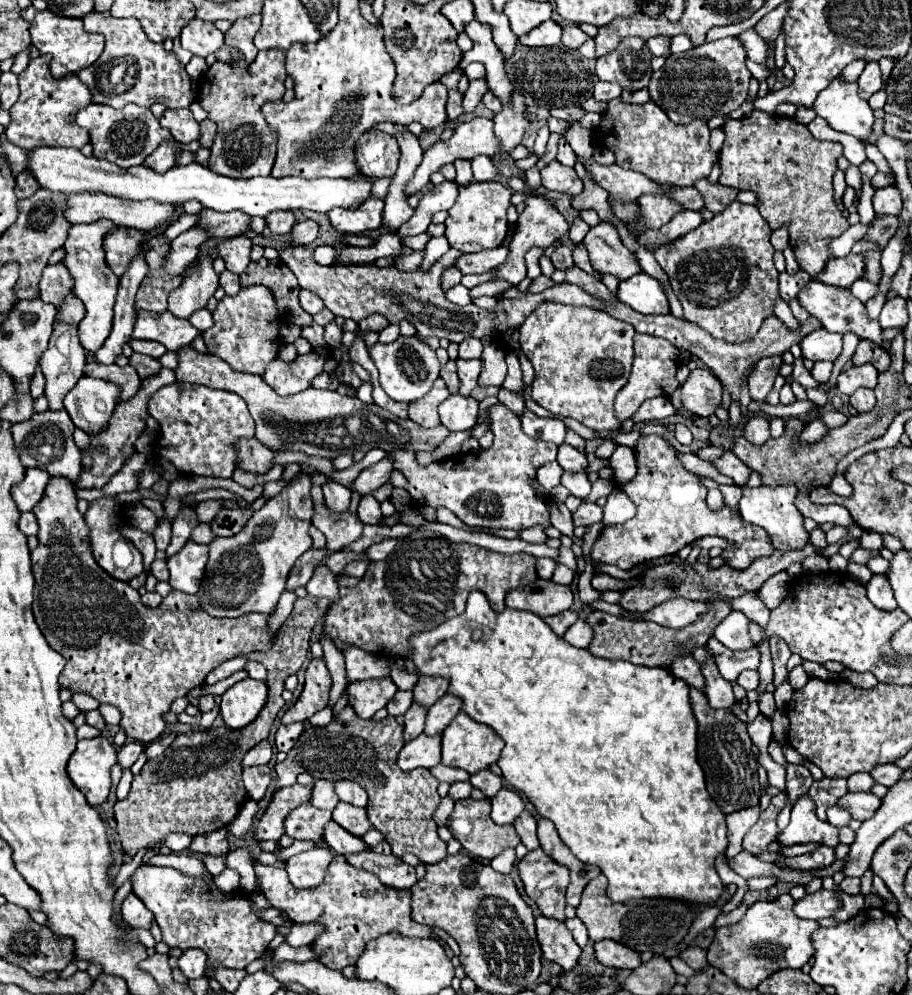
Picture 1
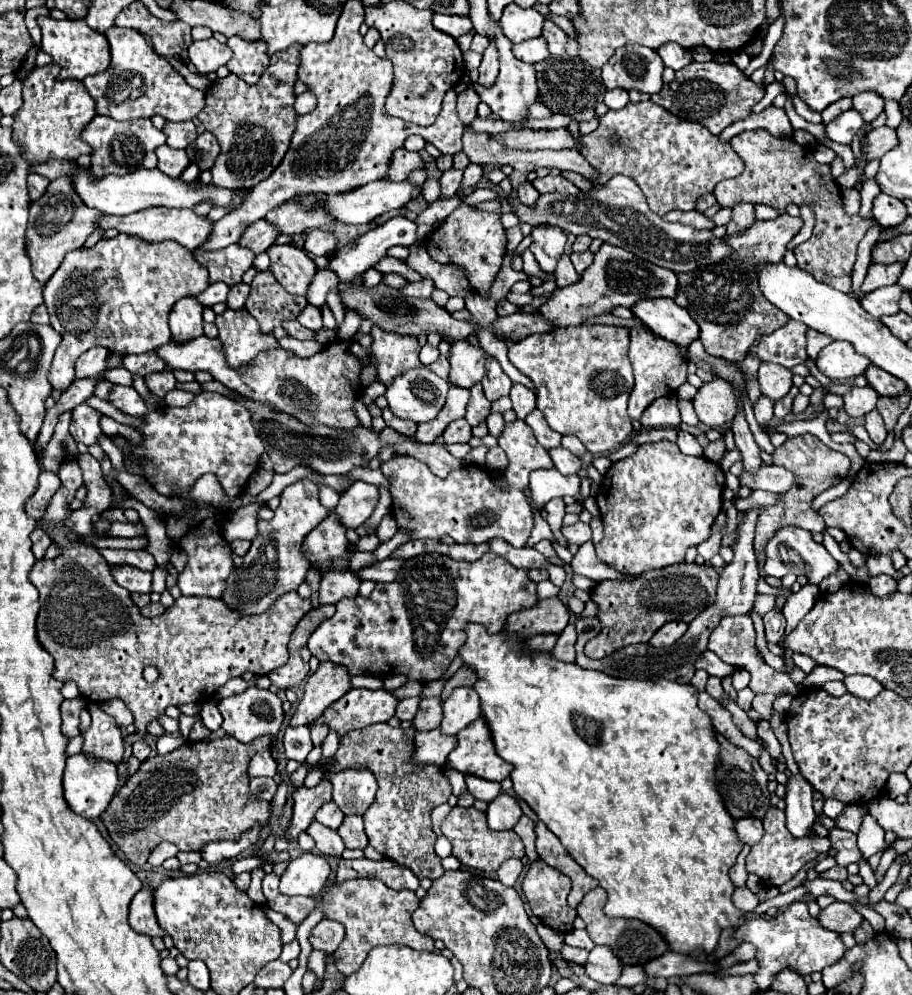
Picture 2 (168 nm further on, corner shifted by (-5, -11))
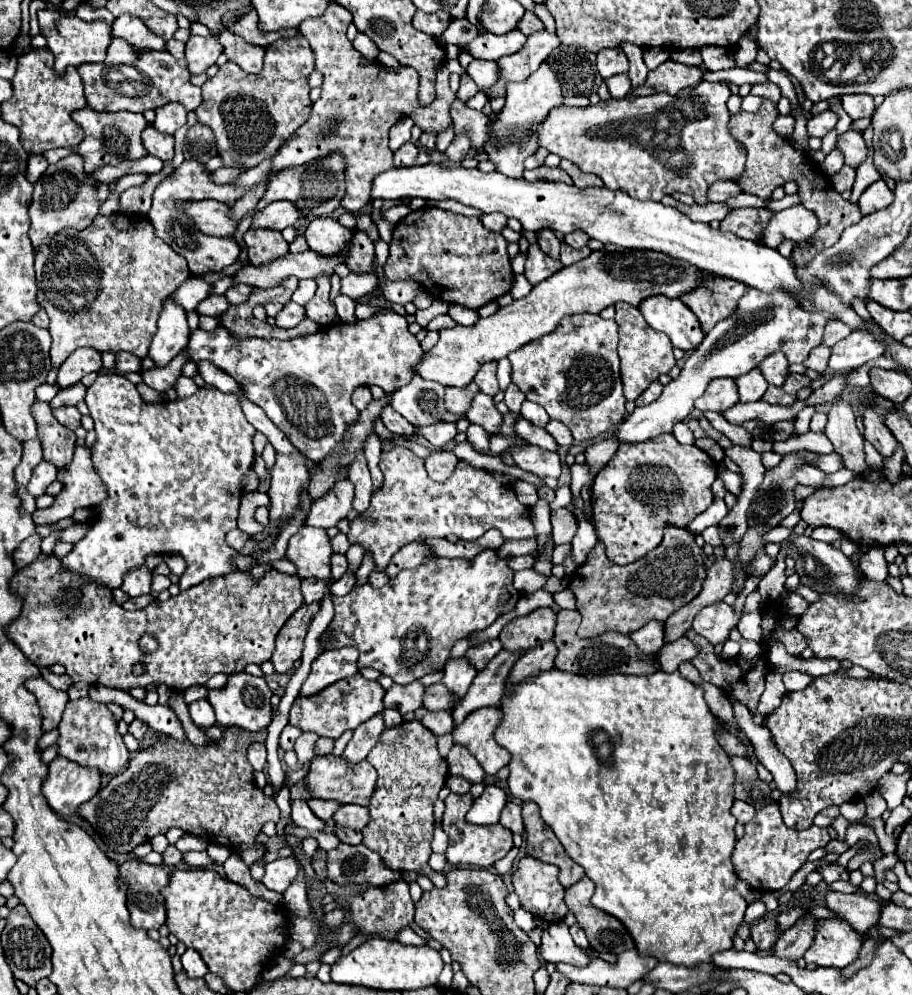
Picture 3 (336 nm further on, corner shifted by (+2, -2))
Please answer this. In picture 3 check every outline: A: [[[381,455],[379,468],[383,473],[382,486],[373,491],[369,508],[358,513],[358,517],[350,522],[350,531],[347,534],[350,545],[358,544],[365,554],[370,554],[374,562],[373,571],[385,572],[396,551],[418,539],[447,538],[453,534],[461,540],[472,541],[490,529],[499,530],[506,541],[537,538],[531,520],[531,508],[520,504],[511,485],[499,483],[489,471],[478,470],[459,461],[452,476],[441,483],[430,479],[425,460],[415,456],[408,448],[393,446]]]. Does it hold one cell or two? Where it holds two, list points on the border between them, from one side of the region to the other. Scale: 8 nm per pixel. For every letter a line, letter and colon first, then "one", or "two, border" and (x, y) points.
A: one

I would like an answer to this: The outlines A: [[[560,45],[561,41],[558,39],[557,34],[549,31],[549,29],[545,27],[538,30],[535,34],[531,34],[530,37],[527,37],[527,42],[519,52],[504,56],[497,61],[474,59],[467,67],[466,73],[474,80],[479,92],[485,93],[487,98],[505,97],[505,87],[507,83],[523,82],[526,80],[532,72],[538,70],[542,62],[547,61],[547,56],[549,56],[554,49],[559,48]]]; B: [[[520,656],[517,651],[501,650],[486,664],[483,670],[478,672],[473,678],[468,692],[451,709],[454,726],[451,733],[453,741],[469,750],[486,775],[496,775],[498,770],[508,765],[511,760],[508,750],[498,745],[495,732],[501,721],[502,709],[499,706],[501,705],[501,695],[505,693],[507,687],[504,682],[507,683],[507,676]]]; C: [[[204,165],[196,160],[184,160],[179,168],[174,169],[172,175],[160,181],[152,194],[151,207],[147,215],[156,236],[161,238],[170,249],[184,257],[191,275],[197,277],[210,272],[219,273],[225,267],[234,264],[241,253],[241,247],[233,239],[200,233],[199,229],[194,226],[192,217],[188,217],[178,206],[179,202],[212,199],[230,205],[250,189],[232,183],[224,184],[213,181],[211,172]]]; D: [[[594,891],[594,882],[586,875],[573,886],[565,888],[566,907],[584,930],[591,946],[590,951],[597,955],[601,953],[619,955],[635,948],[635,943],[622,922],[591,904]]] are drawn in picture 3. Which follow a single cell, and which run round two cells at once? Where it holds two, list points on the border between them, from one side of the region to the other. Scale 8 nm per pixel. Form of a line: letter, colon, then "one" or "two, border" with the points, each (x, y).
A: two, border (497, 60), (499, 77), (486, 94)
B: two, border (498, 707), (479, 707), (454, 727)
C: one
D: one

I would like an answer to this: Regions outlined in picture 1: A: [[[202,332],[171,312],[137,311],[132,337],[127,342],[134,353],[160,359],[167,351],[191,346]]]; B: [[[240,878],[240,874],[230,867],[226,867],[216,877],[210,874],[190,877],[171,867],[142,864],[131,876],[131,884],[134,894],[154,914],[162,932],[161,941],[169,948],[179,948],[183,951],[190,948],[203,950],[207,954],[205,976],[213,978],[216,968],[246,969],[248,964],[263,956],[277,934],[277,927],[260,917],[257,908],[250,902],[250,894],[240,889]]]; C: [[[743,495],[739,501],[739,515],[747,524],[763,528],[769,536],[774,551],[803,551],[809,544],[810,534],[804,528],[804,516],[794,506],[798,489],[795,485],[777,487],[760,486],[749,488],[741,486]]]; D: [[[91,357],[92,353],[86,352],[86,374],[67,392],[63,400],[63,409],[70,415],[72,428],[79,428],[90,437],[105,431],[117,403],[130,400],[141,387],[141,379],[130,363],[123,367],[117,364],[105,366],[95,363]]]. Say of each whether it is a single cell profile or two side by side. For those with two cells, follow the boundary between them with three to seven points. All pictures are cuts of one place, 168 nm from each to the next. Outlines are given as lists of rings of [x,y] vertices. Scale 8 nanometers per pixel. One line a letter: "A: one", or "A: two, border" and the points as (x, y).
A: two, border (131, 338), (136, 337), (158, 341), (166, 351)
B: two, border (215, 877), (214, 882), (221, 891), (228, 892), (239, 889)
C: one
D: two, border (85, 374), (114, 383), (119, 388), (117, 402)

